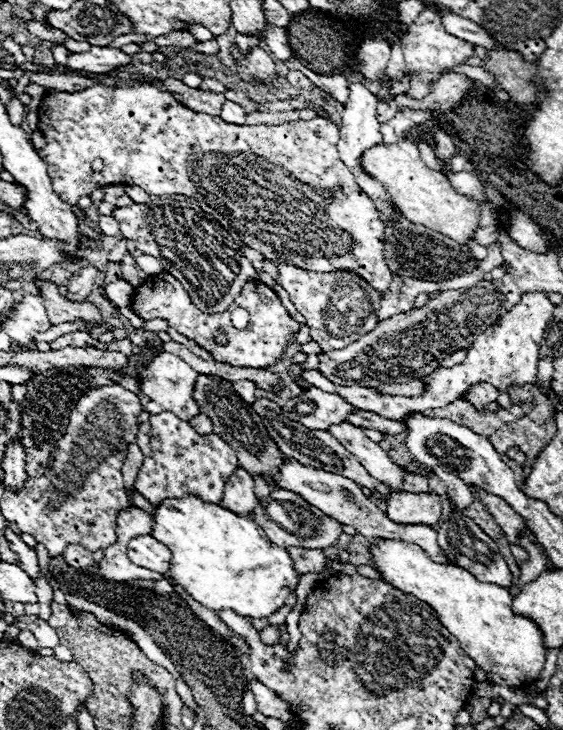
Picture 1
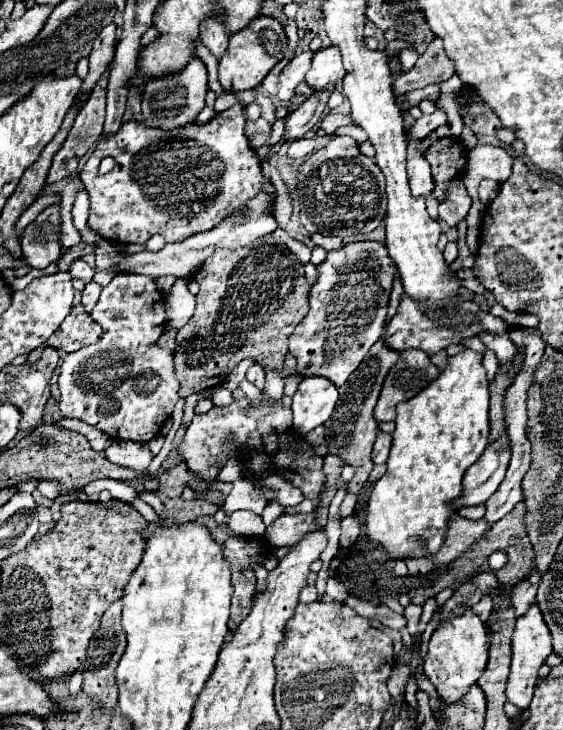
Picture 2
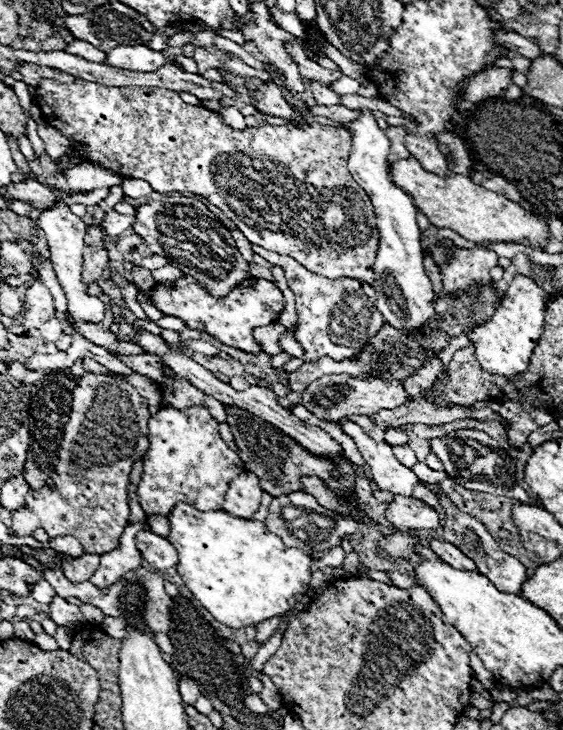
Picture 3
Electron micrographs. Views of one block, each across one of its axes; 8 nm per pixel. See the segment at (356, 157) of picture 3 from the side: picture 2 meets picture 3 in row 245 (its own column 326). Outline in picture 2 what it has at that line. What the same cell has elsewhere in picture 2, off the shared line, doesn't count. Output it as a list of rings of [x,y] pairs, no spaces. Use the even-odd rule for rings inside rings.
[[[304,378],[292,398],[294,430],[306,434],[322,426],[334,412],[338,400],[336,386],[326,378]]]

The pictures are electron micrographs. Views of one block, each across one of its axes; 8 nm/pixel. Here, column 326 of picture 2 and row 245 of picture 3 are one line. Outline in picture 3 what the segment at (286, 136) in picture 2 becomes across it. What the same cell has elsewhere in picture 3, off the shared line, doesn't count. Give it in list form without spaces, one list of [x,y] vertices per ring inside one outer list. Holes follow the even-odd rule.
[[[90,222],[84,250],[84,270],[82,270],[82,282],[88,286],[102,278],[102,272],[108,264],[108,250],[102,248],[102,238],[104,238],[102,228]]]

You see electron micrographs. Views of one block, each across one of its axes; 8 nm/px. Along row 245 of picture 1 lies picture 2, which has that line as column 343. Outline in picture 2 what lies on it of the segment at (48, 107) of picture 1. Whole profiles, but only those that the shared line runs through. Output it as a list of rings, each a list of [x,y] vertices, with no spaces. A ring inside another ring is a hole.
[[[352,242],[340,250],[328,252],[326,260],[316,270],[318,278],[310,290],[310,312],[290,334],[288,350],[296,358],[298,372],[302,376],[322,376],[328,378],[334,386],[342,386],[382,334],[388,312],[388,292],[392,290],[396,264],[388,256],[382,242]]]

